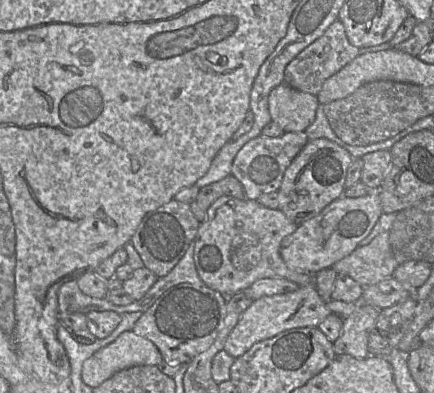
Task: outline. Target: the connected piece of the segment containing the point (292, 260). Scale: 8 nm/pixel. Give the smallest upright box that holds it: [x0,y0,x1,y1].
[280,191,381,276]

